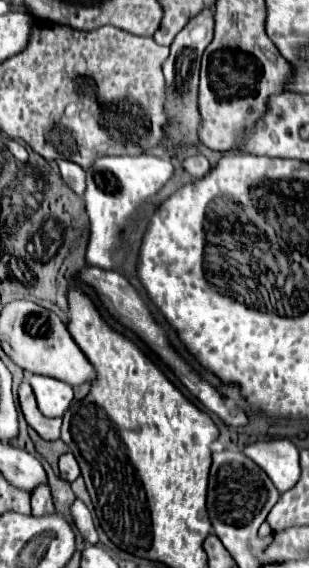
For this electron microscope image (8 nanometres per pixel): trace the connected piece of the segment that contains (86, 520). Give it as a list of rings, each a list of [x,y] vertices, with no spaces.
[[[75,500],[69,506],[69,516],[71,516],[75,530],[85,538],[85,542],[97,544],[99,527],[95,525],[93,512],[81,500]]]

